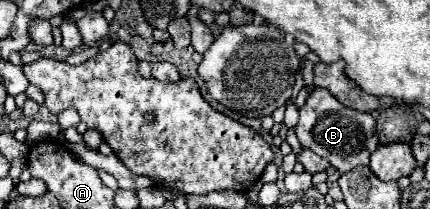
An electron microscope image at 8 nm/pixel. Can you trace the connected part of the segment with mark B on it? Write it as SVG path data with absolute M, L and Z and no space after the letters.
M314 89L306 101L306 105L300 109L298 125L294 127L298 141L314 151L316 155L330 161L334 169L340 173L348 173L358 165L368 165L372 151L380 145L380 139L376 133L376 121L370 113L360 113L348 107L342 107L342 103L328 95L324 89Z

